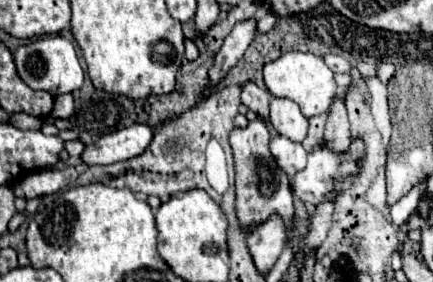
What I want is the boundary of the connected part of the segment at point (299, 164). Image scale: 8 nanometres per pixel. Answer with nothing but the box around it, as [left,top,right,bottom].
[270,135,306,177]

